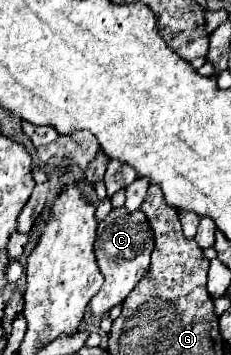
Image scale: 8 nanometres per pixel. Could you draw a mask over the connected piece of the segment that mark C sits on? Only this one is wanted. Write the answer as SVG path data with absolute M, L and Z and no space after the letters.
M117 208L117 210L111 210L105 220L99 222L95 256L97 256L101 274L105 276L105 282L101 290L89 302L89 310L95 318L103 318L113 306L125 300L125 296L135 288L137 280L141 280L143 272L149 268L151 252L153 252L153 232L141 210L127 212L125 208Z

